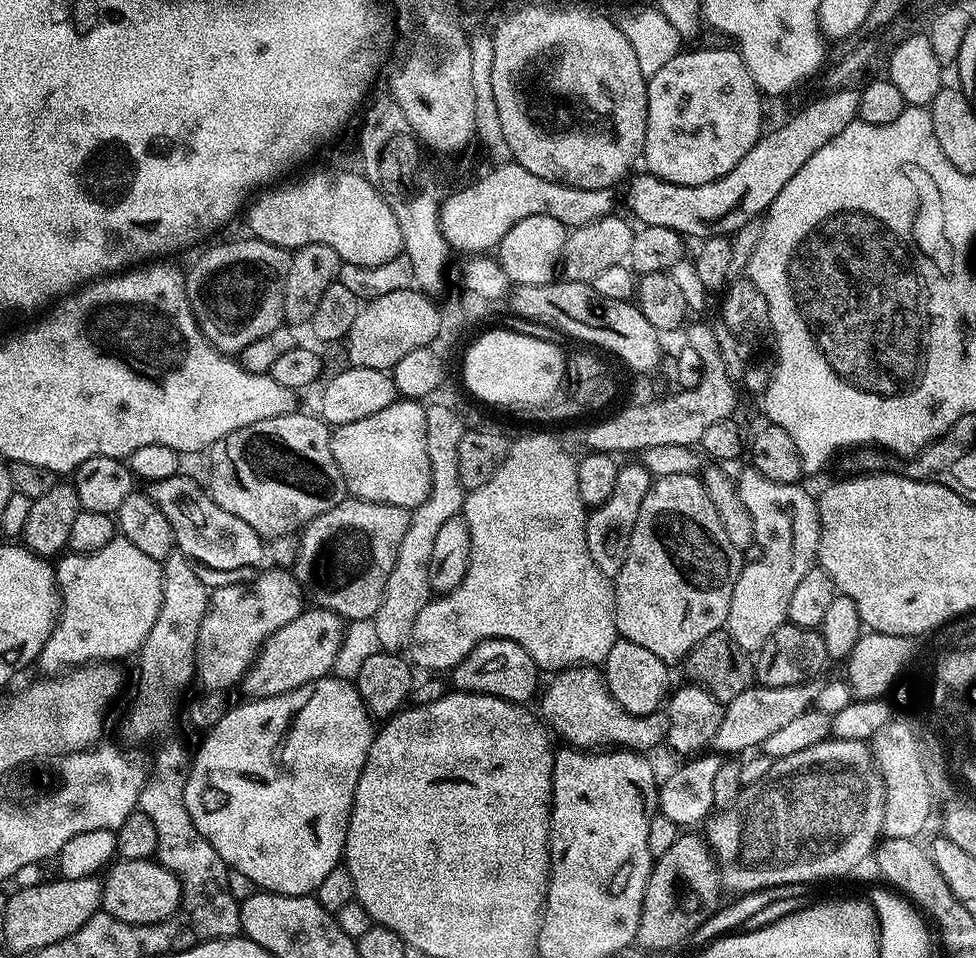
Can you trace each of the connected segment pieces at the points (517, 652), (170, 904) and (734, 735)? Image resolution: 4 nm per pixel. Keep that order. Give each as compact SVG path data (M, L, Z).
M485 639L474 645L470 652L458 662L458 666L451 669L450 684L453 689L462 692L481 692L484 696L497 696L515 704L527 705L528 699L532 695L534 695L533 697L537 695L536 683L539 682L540 676L542 676L541 669L536 667L534 658L530 658L530 654L526 654L526 650L522 650L522 646L518 646L513 640Z
M117 859L103 873L100 903L109 916L127 924L161 924L177 915L182 902L180 881L155 859Z
M811 683L782 688L753 686L742 690L742 694L738 694L738 698L724 704L724 713L722 714L722 722L718 726L718 734L714 734L710 743L711 751L716 754L751 753L753 750L759 749L770 734L784 729L794 718L809 711L813 704L814 688Z

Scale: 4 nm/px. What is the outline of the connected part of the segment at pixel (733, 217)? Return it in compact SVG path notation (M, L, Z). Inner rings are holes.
M852 86L832 90L821 100L812 100L801 112L796 112L777 132L765 131L760 141L749 150L746 158L722 178L702 186L678 186L651 174L633 175L627 181L628 204L641 225L666 226L681 237L731 237L732 232L744 228L752 219L763 217L778 198L782 186L826 146L846 126L857 123L859 91ZM633 179L633 180L632 180ZM632 180L632 181L631 181Z

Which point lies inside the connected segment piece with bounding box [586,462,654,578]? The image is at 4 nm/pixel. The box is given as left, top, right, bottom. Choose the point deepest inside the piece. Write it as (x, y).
(610, 524)

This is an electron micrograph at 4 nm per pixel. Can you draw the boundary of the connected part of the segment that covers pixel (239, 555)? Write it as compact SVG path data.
M176 473L170 478L153 480L146 488L148 497L158 506L174 530L179 555L188 559L188 564L209 589L253 579L256 566L266 556L263 539L242 518L222 510L211 500L201 483L199 486L194 479L184 475Z

